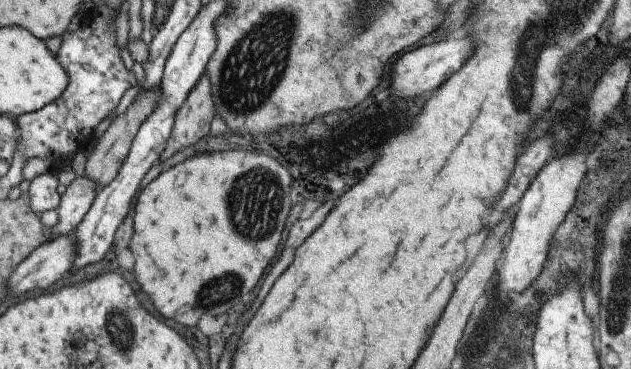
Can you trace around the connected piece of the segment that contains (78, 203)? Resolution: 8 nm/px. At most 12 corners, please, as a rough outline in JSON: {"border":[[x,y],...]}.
{"border":[[85,174],[60,196],[49,239],[72,233],[96,194]]}

